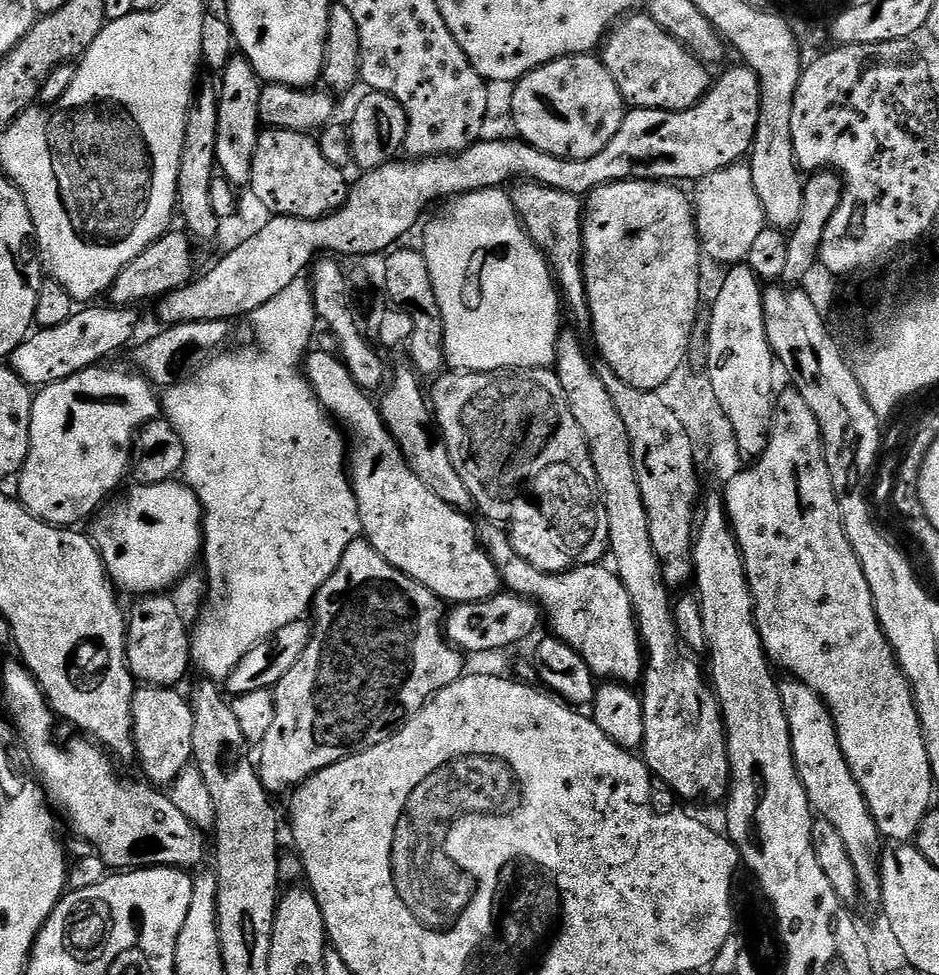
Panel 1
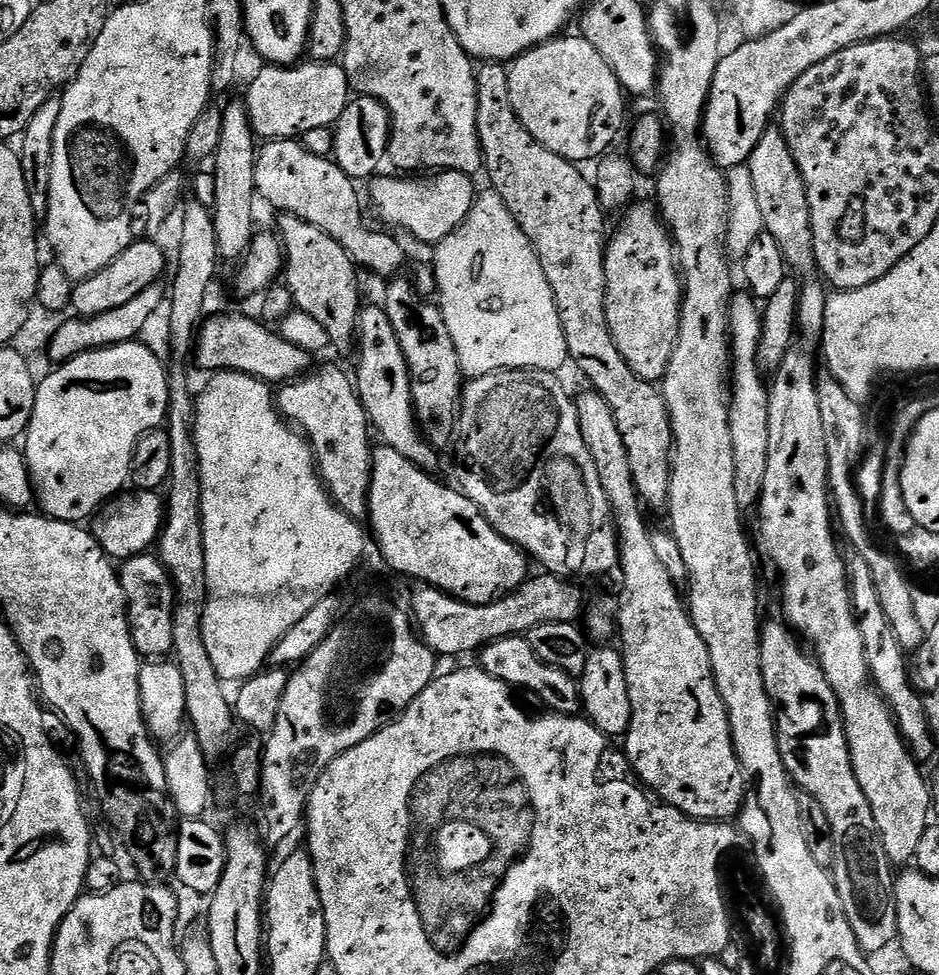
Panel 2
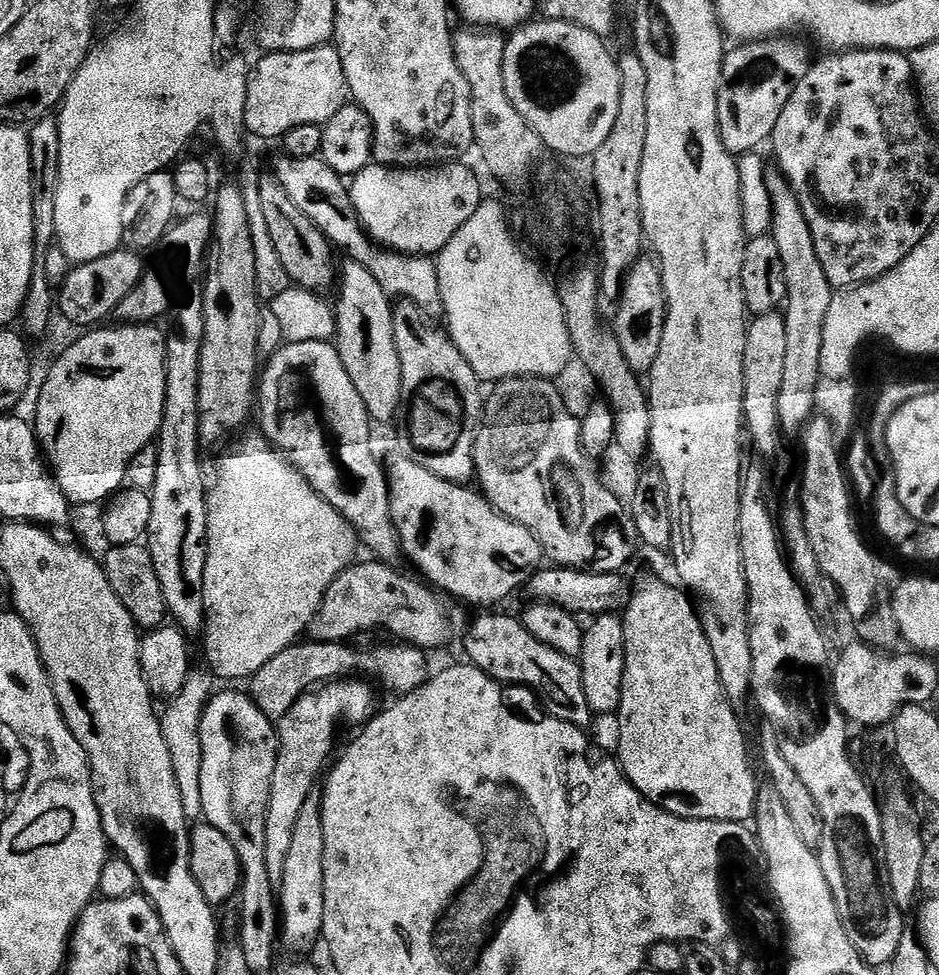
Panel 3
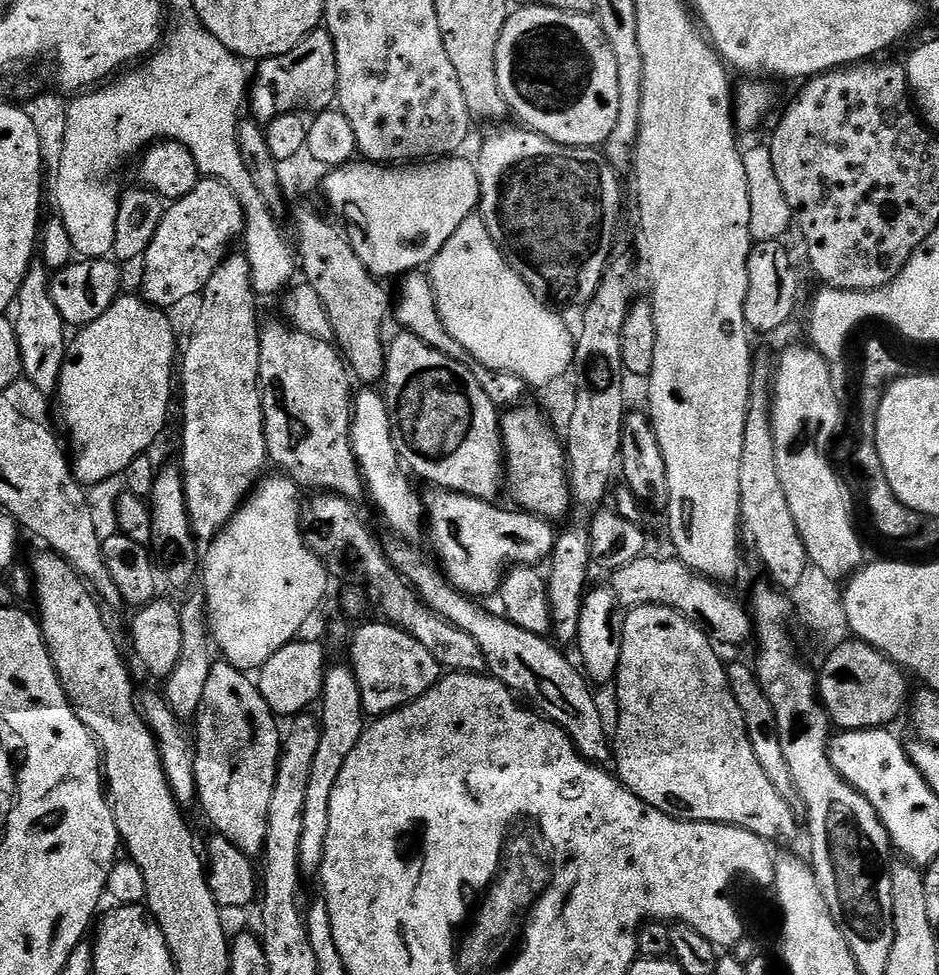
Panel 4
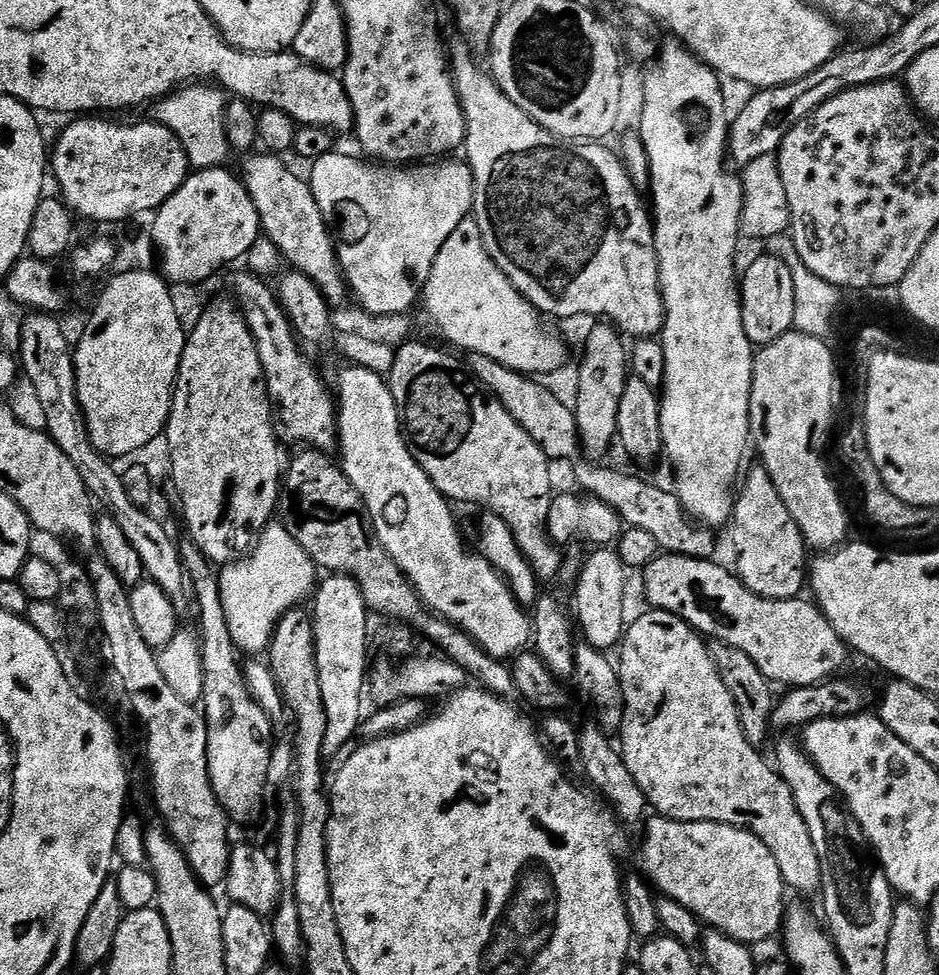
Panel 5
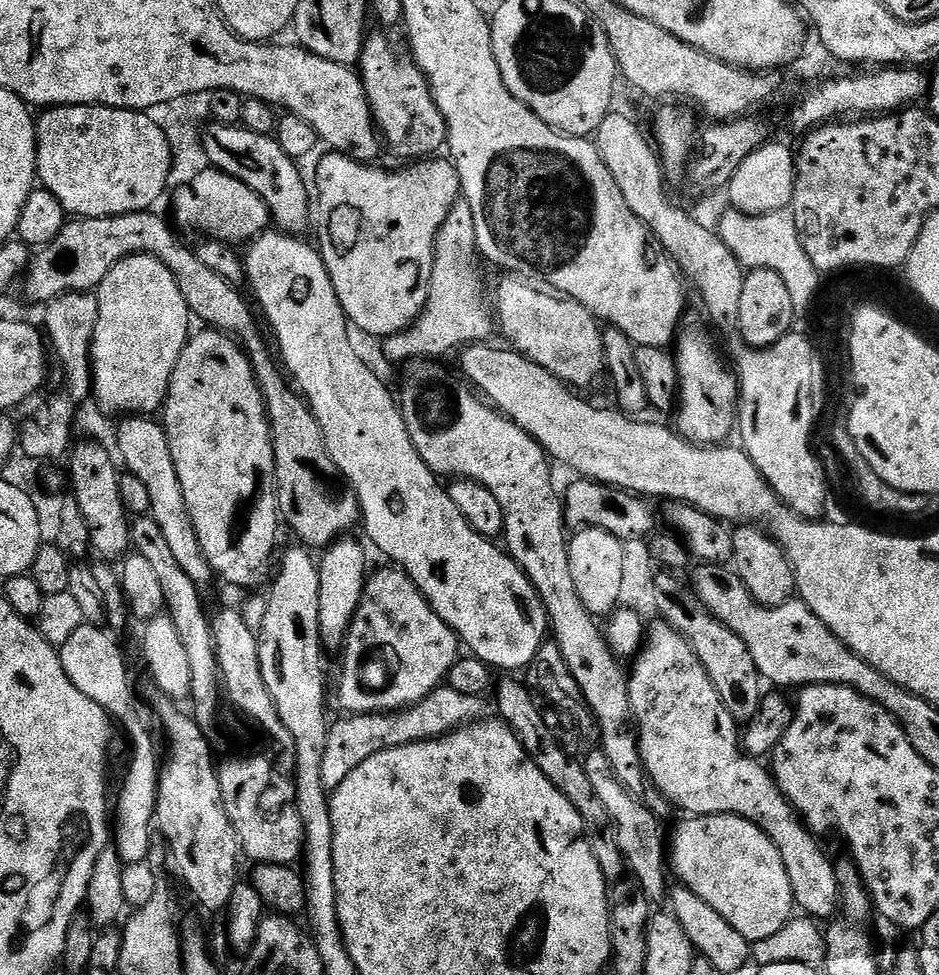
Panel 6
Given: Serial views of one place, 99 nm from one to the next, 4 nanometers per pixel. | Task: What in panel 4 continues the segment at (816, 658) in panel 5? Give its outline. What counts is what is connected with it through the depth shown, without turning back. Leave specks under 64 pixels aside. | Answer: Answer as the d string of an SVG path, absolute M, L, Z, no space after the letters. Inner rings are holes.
M645 554L626 566L611 573L610 587L621 609L631 610L647 604L661 604L681 612L690 622L694 622L717 645L744 644L754 632L754 621L749 609L744 608L721 586L707 576L701 576L685 566L678 558L663 560L660 556Z

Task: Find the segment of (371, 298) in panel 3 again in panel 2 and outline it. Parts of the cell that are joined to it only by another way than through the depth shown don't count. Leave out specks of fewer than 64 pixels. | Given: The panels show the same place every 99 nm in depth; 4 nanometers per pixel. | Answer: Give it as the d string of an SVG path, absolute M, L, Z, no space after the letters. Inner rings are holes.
M361 307L360 310L360 326L358 329L358 353L360 352L360 361L356 364L356 376L354 372L354 387L356 393L360 396L362 406L366 410L371 427L380 431L380 436L385 445L394 450L398 450L398 454L402 454L402 458L409 460L411 464L416 464L425 470L432 470L436 464L437 449L433 448L424 438L424 433L418 427L416 419L416 411L412 405L412 379L408 373L406 366L406 358L402 354L402 346L396 337L394 326L390 322L390 318L384 312L383 307L368 308Z

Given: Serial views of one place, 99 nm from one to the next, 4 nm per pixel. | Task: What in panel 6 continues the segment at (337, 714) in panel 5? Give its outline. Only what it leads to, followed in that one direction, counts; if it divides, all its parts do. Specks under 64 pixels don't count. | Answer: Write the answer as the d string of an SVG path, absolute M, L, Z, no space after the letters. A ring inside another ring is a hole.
M337 539L336 543L323 549L319 557L320 585L318 586L318 606L320 607L320 642L325 649L343 649L348 632L352 629L352 619L364 597L364 586L370 575L368 556L356 540Z

